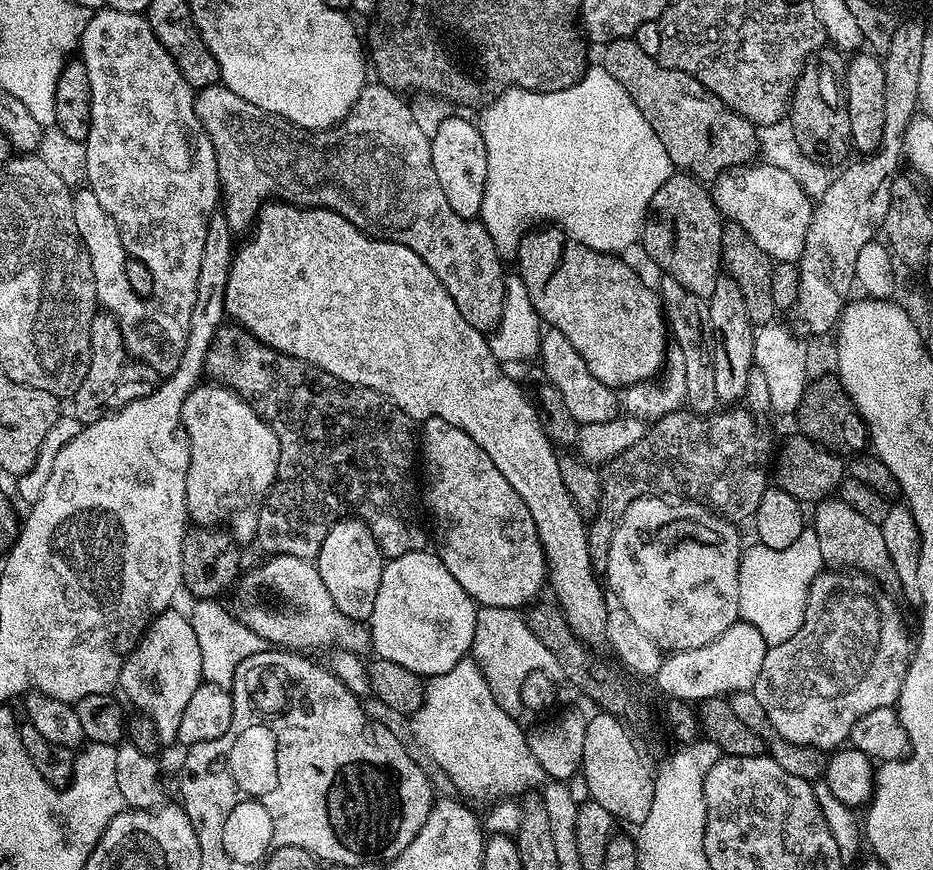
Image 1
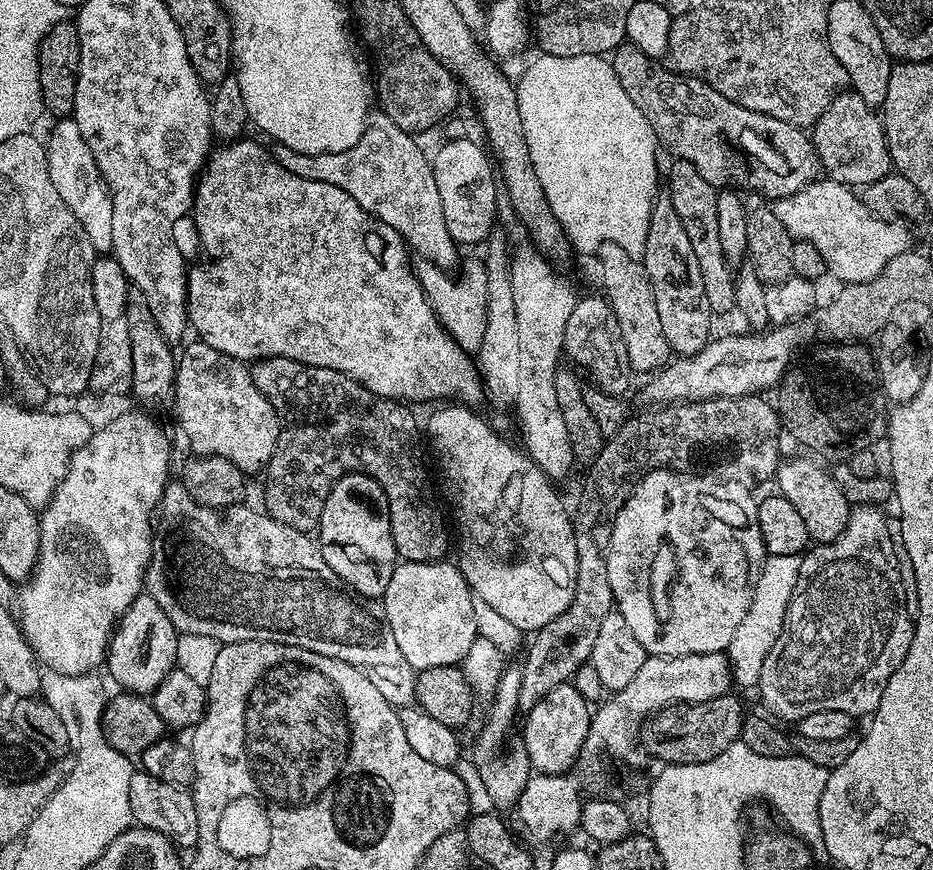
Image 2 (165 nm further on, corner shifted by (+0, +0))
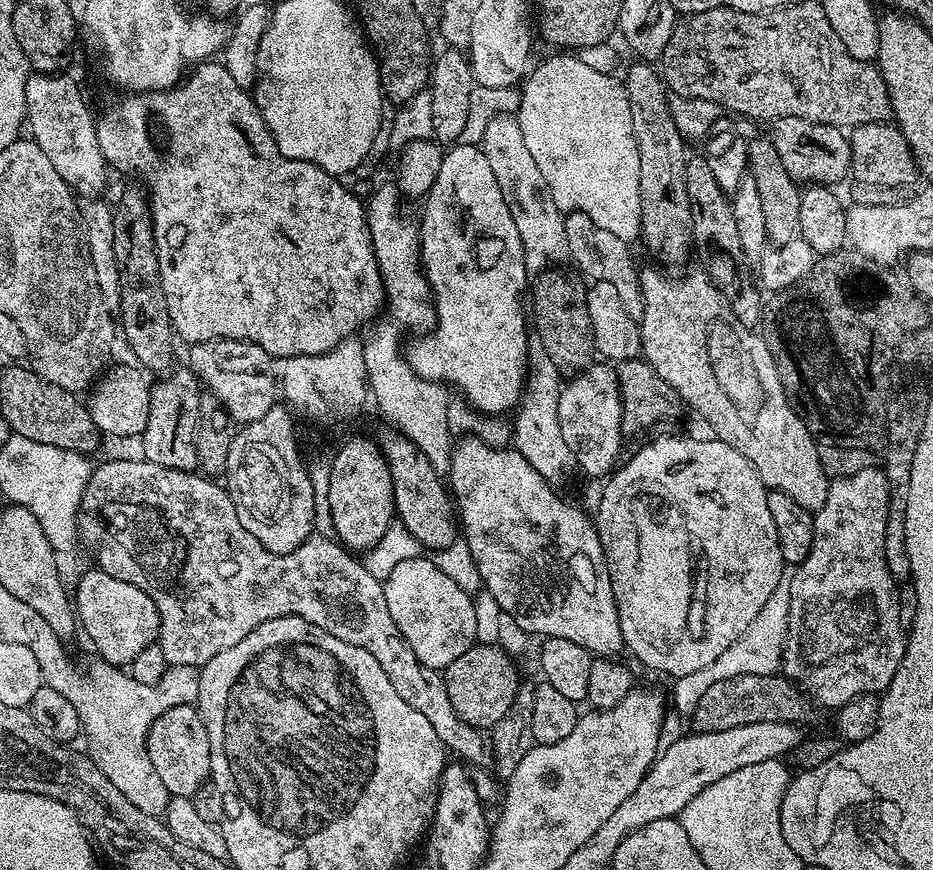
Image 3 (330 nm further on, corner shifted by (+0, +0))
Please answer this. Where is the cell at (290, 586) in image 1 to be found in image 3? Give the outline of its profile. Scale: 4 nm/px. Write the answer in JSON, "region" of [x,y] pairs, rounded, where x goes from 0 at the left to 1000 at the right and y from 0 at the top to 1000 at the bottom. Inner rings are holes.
{"region":[[[134,526],[131,530],[111,529],[107,533],[104,532],[96,545],[96,554],[92,554],[92,563],[88,568],[86,589],[81,593],[85,624],[89,629],[91,625],[103,638],[102,652],[106,656],[131,664],[131,669],[139,669],[144,674],[148,674],[148,678],[152,678],[165,692],[171,707],[169,739],[176,753],[177,764],[194,763],[214,768],[221,761],[225,761],[225,756],[229,756],[229,752],[238,752],[238,747],[247,747],[247,743],[259,738],[259,733],[264,733],[264,729],[268,729],[277,720],[281,720],[281,715],[293,713],[299,708],[318,708],[358,729],[358,733],[367,733],[367,738],[375,738],[375,743],[388,743],[388,747],[397,747],[397,752],[401,752],[401,756],[405,756],[409,770],[414,770],[414,779],[418,779],[422,793],[427,793],[427,799],[431,803],[439,807],[439,811],[444,811],[444,816],[448,816],[448,821],[453,821],[461,829],[461,834],[465,834],[465,844],[469,844],[469,848],[481,866],[490,864],[494,869],[490,870],[503,879],[505,879],[504,877],[508,878],[507,880],[526,879],[527,862],[524,847],[516,838],[505,837],[499,830],[495,830],[495,825],[491,825],[491,821],[487,821],[487,811],[482,811],[482,801],[478,799],[475,776],[468,769],[459,768],[456,763],[448,761],[444,747],[439,747],[435,733],[431,733],[427,720],[422,720],[422,710],[418,710],[418,697],[414,697],[411,670],[404,667],[401,660],[397,660],[397,655],[390,652],[376,633],[371,632],[368,625],[347,614],[335,614],[330,617],[328,623],[324,623],[324,628],[305,633],[303,637],[289,630],[283,630],[281,623],[277,623],[277,618],[272,618],[272,614],[268,614],[268,609],[264,609],[264,605],[259,605],[259,600],[255,600],[255,586],[251,586],[251,577],[244,571],[243,560],[236,557],[235,561],[232,555],[230,551],[210,540],[204,543],[182,540],[178,536],[169,536],[153,526],[147,526],[147,529]]]}

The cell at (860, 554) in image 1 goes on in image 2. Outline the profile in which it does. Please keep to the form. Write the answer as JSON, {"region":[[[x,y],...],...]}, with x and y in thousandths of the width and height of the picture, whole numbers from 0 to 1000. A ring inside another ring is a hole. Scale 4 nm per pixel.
{"region":[[[874,528],[844,529],[835,534],[830,548],[830,556],[836,560],[833,561],[835,569],[841,570],[851,580],[851,586],[855,586],[866,610],[867,622],[875,625],[894,623],[909,599],[911,580],[907,568],[898,563],[898,554],[894,554],[891,541],[886,537],[878,538]]]}

